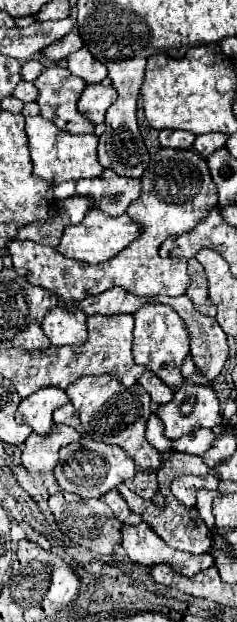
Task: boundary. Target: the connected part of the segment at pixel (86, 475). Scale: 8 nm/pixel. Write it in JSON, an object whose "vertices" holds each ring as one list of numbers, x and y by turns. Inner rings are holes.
{"vertices":[[82,438,78,444,68,444,60,450,60,460,54,468,54,476,62,490,78,494,78,496,90,496,100,498,108,490,116,488,128,478,134,478,136,466,134,462,122,452,118,446,110,446,104,442,96,442,90,438]]}

